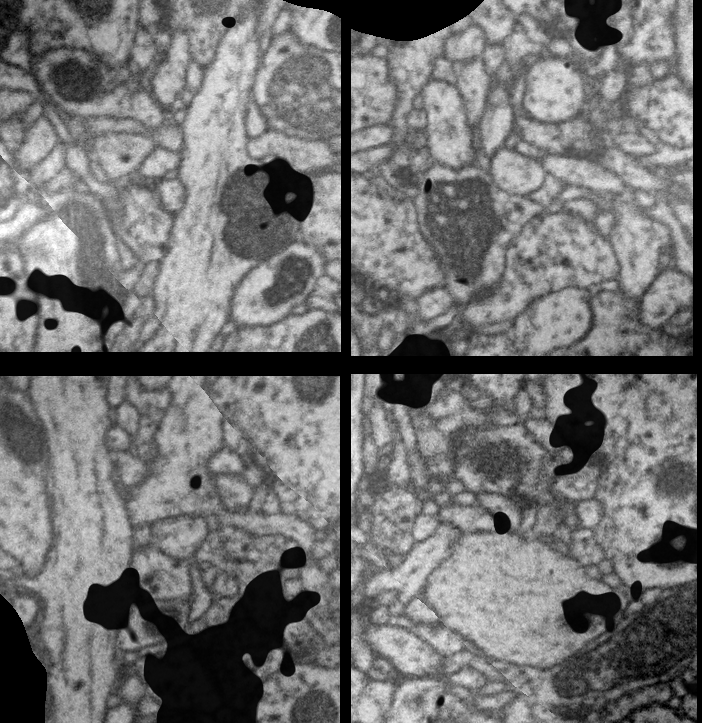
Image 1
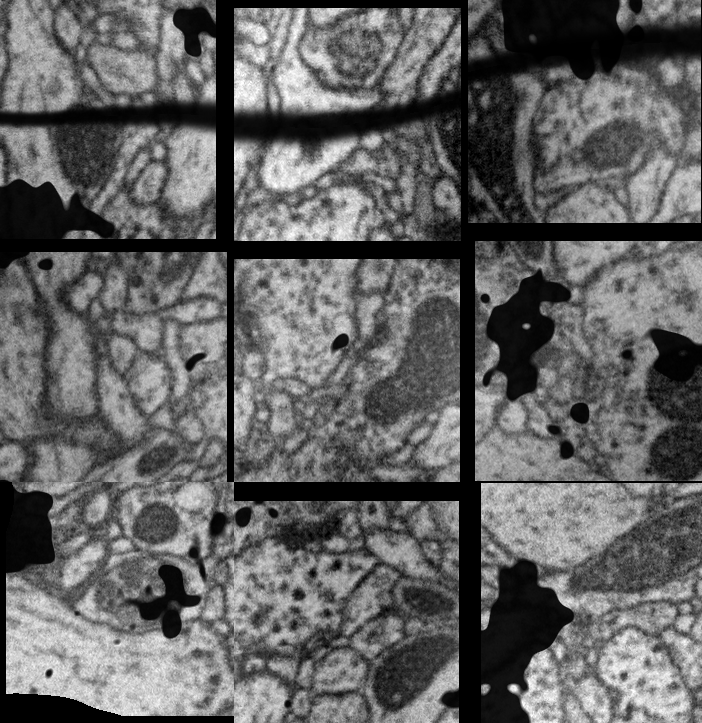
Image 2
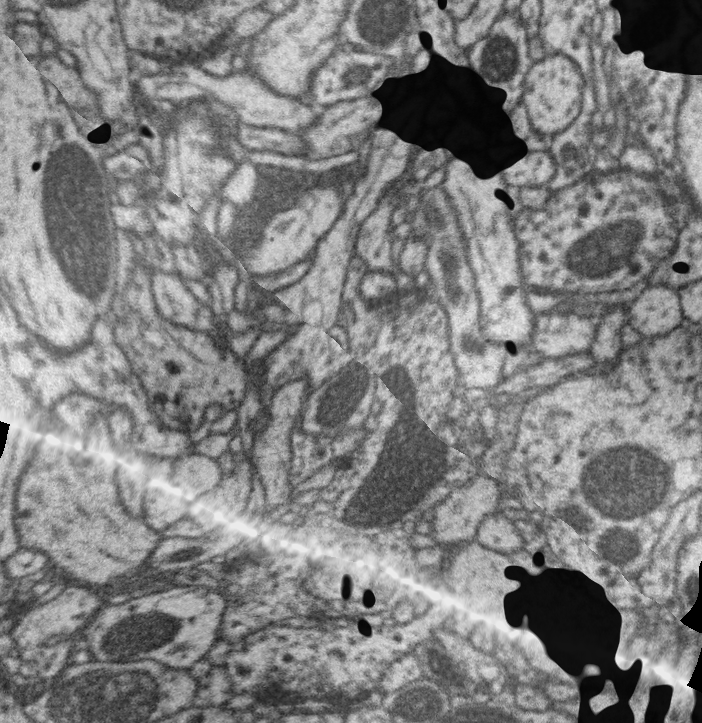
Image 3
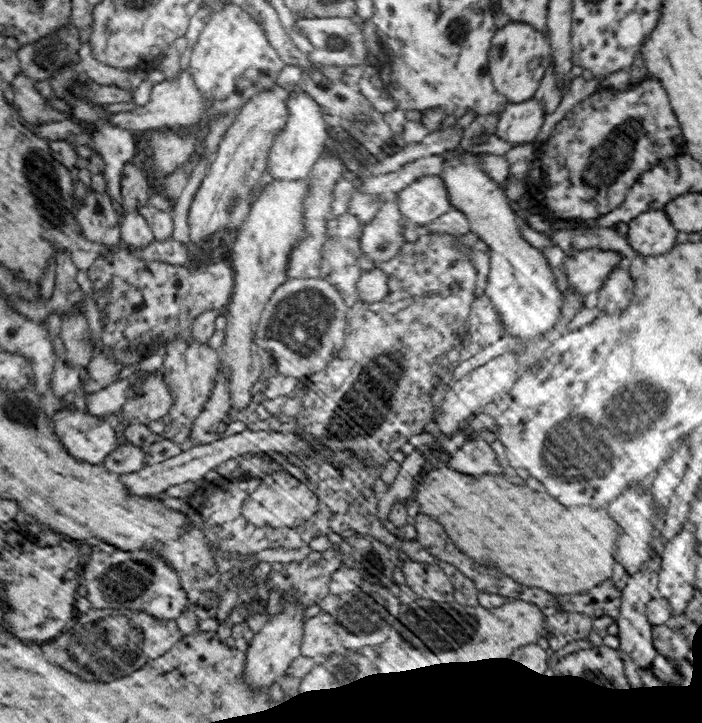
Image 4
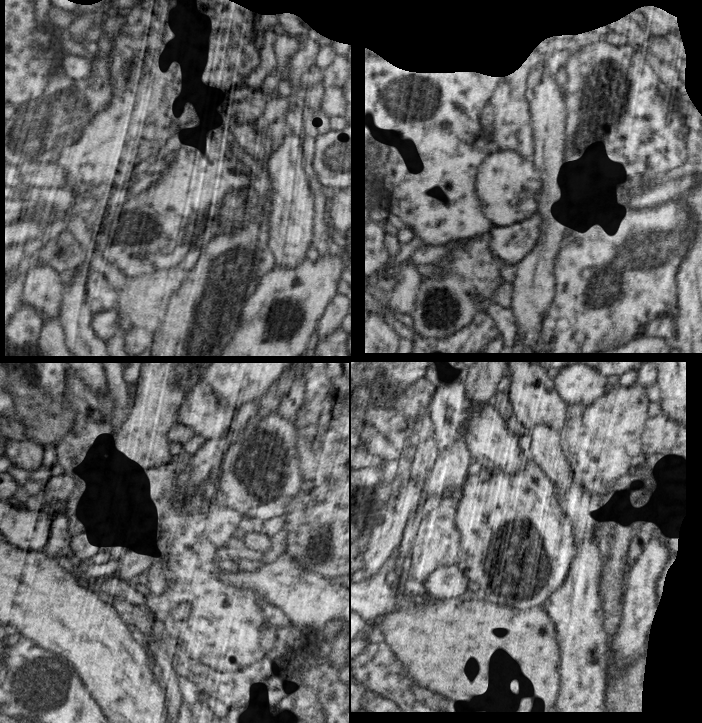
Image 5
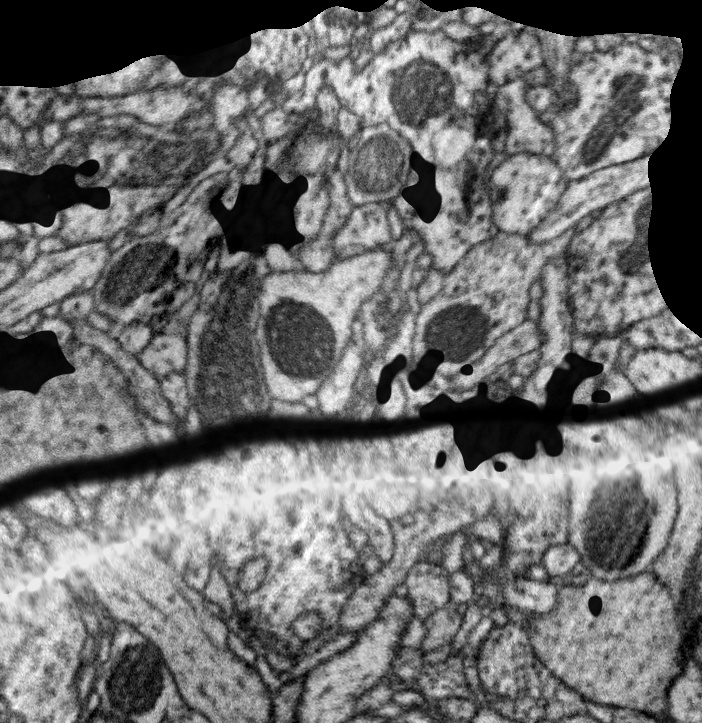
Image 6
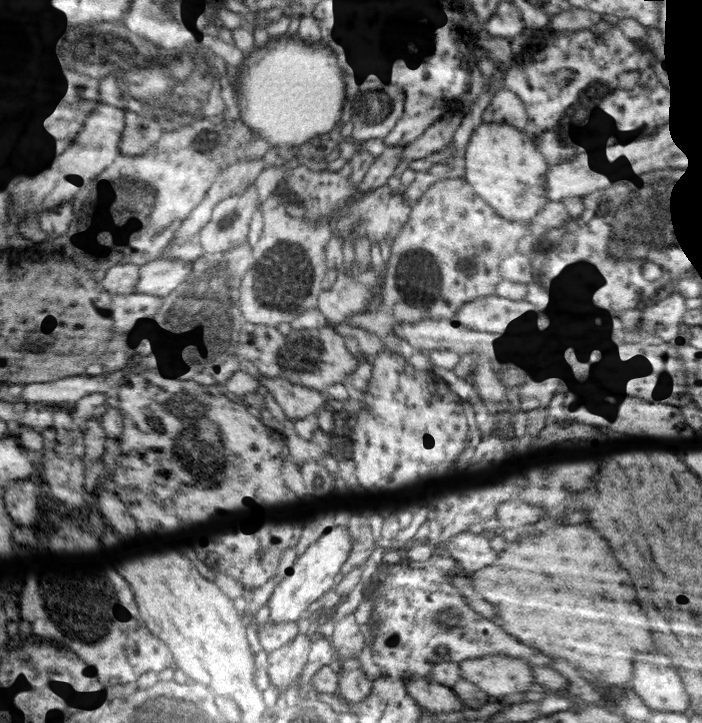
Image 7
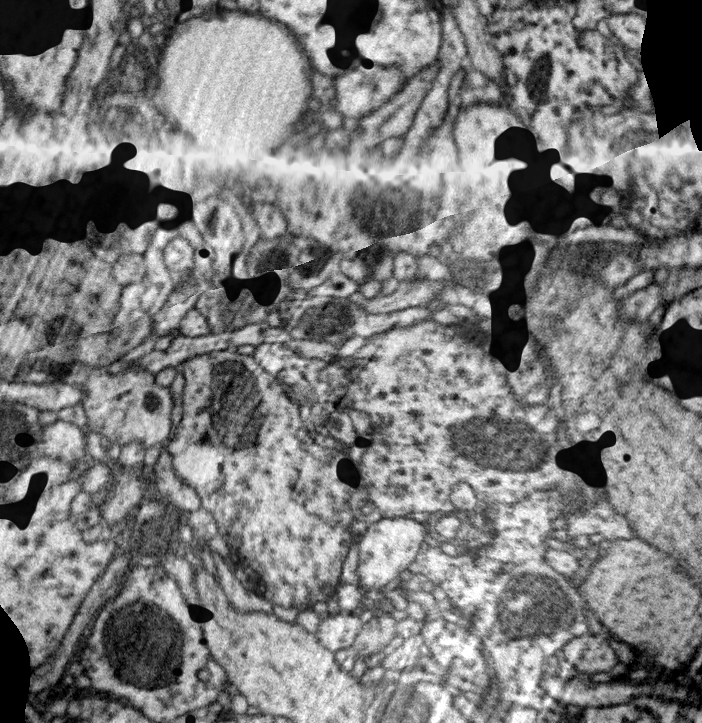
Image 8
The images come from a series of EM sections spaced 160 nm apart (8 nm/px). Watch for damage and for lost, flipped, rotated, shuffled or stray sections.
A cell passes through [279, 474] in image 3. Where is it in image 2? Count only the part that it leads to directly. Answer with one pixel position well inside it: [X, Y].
[281, 425]

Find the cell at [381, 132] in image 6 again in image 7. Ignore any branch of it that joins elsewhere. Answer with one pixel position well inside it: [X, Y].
[375, 112]

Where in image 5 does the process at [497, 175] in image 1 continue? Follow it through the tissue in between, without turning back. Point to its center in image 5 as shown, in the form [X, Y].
[511, 244]

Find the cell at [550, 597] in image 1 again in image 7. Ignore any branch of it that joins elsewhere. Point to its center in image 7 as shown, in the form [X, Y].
[563, 594]

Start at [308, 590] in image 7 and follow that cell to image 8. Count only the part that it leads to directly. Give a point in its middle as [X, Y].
[389, 546]

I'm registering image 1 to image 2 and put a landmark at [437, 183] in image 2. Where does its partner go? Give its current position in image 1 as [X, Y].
[421, 277]

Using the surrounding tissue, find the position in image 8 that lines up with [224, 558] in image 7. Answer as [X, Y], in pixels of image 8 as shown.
[282, 578]

